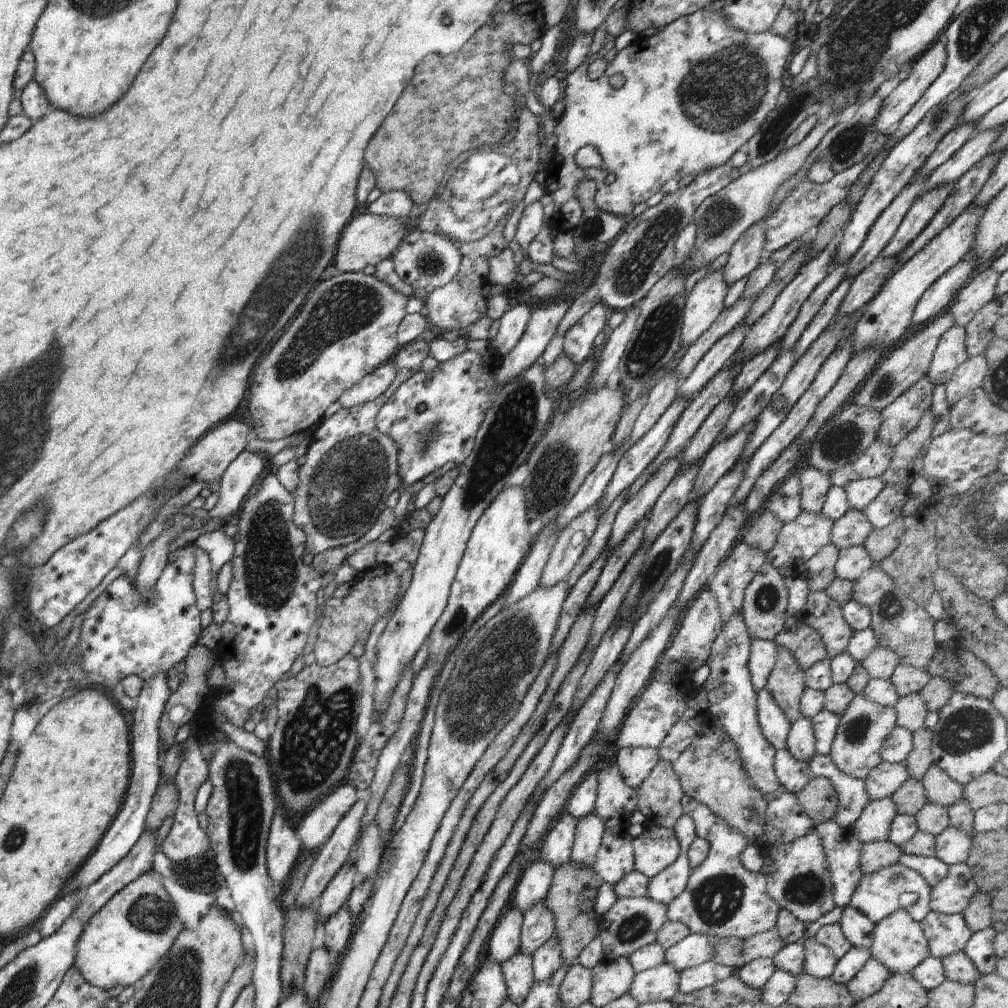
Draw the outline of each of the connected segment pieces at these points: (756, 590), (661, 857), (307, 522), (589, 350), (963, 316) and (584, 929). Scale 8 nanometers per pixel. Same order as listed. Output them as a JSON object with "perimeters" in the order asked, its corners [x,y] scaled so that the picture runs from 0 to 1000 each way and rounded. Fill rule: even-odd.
{"perimeters":[[[[759,558],[738,588],[736,613],[745,634],[768,636],[781,614],[782,585],[777,568]]],[[[640,815],[639,823],[628,832],[629,861],[646,872],[671,855],[675,836],[668,822]]],[[[416,336],[396,344],[388,357],[393,365],[393,373],[387,385],[373,397],[355,401],[349,405],[339,404],[327,415],[319,416],[313,428],[310,431],[308,441],[303,450],[304,458],[297,462],[296,484],[290,488],[292,492],[291,517],[304,532],[303,550],[319,550],[330,544],[339,544],[350,538],[355,538],[371,520],[383,504],[383,495],[391,486],[399,485],[400,481],[395,472],[395,444],[393,439],[373,425],[373,412],[386,395],[395,387],[395,384],[410,371],[417,368],[419,357],[425,353],[426,337]]],[[[592,302],[583,309],[583,312],[575,315],[570,323],[563,327],[559,339],[559,349],[562,353],[565,353],[565,357],[569,361],[574,363],[583,353],[591,350],[589,337],[595,329],[599,328],[603,314],[603,306],[598,302]]],[[[984,265],[978,266],[970,274],[966,273],[960,284],[948,291],[940,312],[944,312],[947,319],[955,324],[962,318],[968,310],[987,295],[988,280],[993,272]]],[[[563,853],[563,857],[549,863],[548,879],[540,892],[540,897],[550,907],[551,929],[556,931],[559,954],[562,954],[563,959],[572,955],[575,944],[585,937],[586,933],[589,933],[593,926],[596,909],[589,904],[589,893],[595,876],[594,869],[587,860],[577,861],[566,853]]]]}

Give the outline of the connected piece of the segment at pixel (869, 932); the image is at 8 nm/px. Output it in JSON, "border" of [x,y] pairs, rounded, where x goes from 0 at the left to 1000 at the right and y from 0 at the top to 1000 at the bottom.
{"border":[[[837,900],[832,918],[839,933],[847,940],[862,942],[865,938],[868,917],[857,907],[853,907],[848,901]]]}

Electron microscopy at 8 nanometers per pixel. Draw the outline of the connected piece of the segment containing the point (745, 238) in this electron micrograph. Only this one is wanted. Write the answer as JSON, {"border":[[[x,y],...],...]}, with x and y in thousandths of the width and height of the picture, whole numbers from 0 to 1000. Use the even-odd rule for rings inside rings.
{"border":[[[754,219],[746,222],[736,234],[731,236],[723,250],[718,274],[716,274],[722,285],[738,274],[742,274],[755,262],[759,253],[757,246],[760,237],[760,229]]]}

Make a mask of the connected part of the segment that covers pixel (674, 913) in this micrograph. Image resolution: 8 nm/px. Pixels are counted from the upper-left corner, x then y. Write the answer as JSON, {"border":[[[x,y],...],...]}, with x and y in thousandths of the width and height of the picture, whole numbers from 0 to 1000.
{"border":[[[679,789],[676,794],[679,809],[688,814],[690,827],[704,837],[704,845],[692,861],[686,863],[681,883],[668,891],[662,899],[662,913],[677,915],[687,927],[701,930],[730,930],[740,933],[770,919],[771,907],[775,902],[760,885],[760,870],[744,865],[734,853],[736,845],[744,835],[710,810],[699,798]]]}

